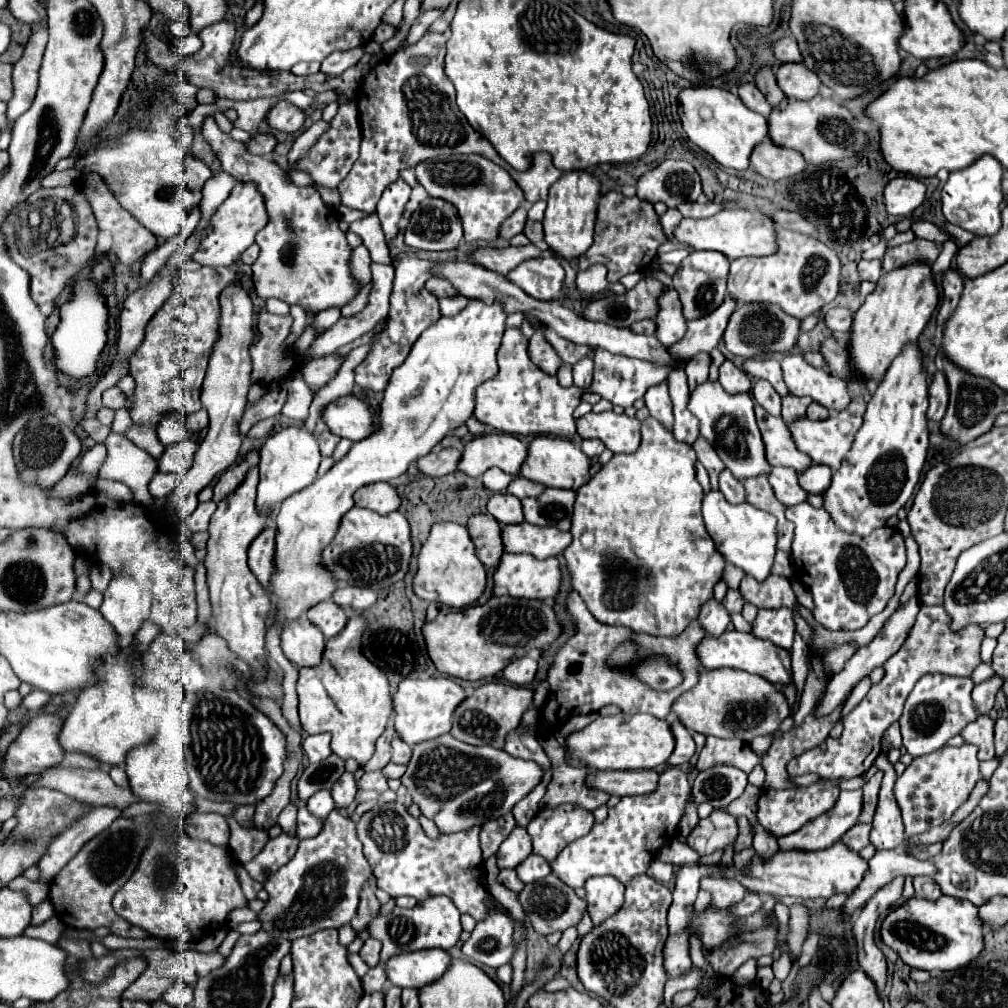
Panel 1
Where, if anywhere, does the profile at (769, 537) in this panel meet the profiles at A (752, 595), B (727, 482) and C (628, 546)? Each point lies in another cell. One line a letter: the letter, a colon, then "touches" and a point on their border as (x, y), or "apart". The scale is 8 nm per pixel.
A: touches (756, 577)
B: touches (727, 500)
C: touches (708, 533)

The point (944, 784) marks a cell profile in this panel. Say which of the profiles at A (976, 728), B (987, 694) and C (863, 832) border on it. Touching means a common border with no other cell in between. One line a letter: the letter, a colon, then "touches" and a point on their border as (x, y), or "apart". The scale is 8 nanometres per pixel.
A: touches (977, 750)
B: apart
C: apart

